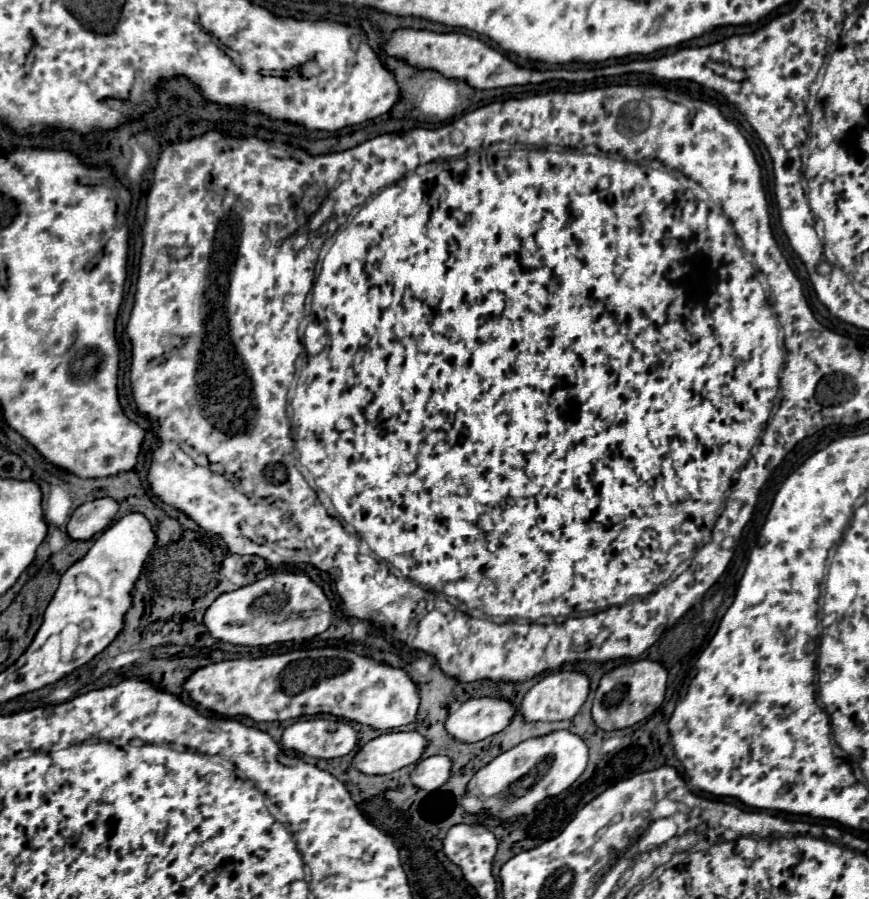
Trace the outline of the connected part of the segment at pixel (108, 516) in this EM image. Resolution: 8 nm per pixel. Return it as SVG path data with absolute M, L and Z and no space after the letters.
M98 498L86 502L74 510L66 524L66 532L72 540L90 540L92 536L104 532L118 512L118 504L112 498Z

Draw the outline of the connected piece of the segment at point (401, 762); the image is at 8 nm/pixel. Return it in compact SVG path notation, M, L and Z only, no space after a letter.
M390 732L362 746L352 760L352 766L368 776L390 774L408 764L416 764L424 748L426 740L418 732Z

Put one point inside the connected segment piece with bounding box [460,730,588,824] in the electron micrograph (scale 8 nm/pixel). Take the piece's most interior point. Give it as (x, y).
(513, 784)

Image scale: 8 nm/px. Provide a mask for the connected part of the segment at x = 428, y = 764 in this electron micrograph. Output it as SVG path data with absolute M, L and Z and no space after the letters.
M446 756L424 758L410 772L412 784L426 790L426 792L434 792L440 786L444 786L448 776L450 776L450 760Z

